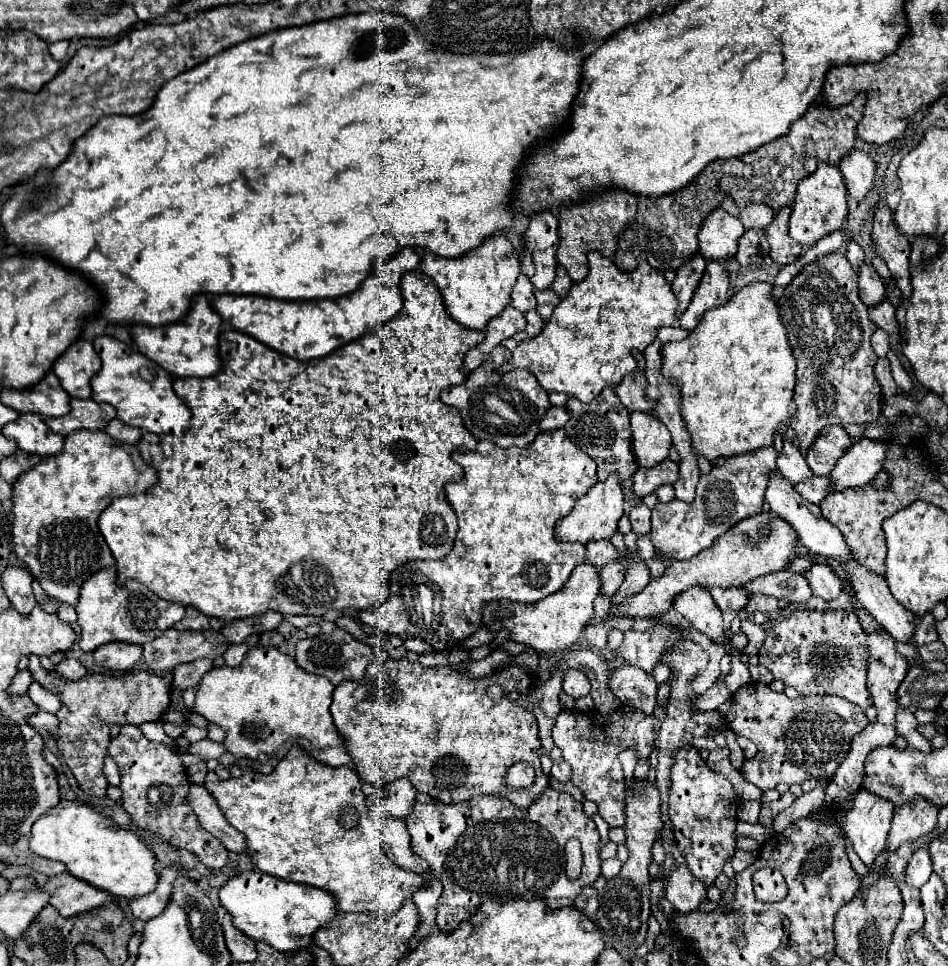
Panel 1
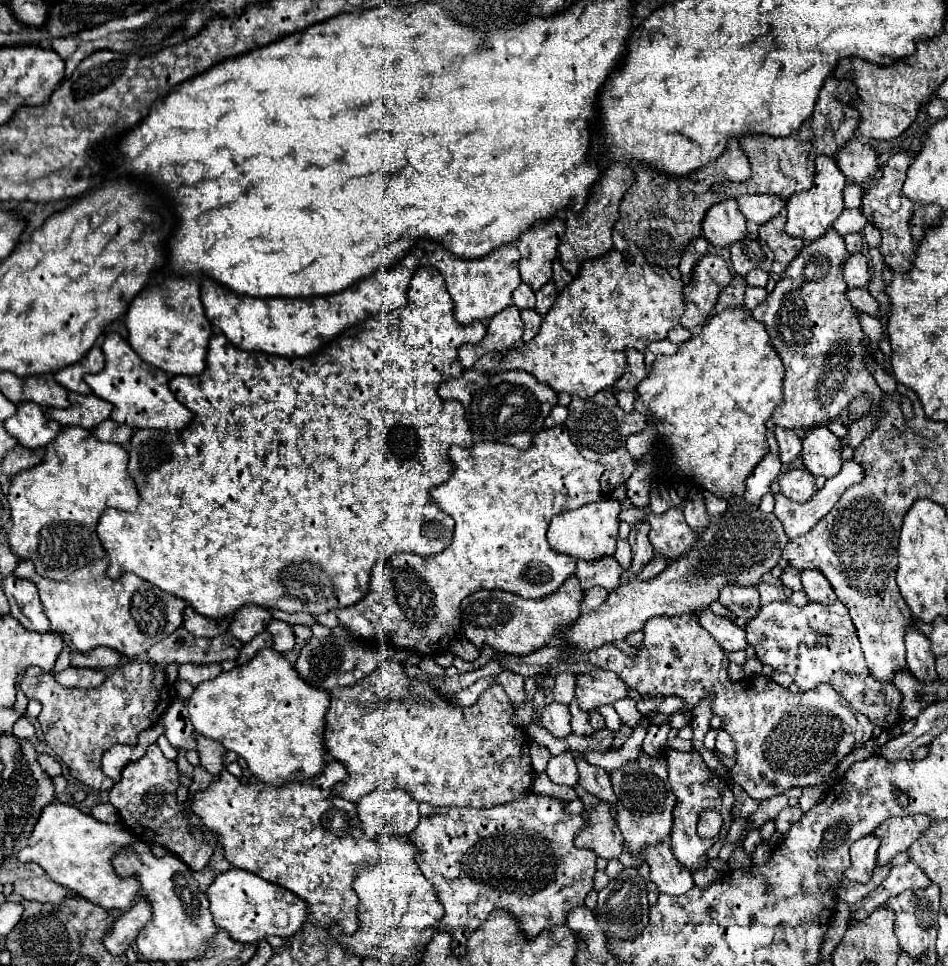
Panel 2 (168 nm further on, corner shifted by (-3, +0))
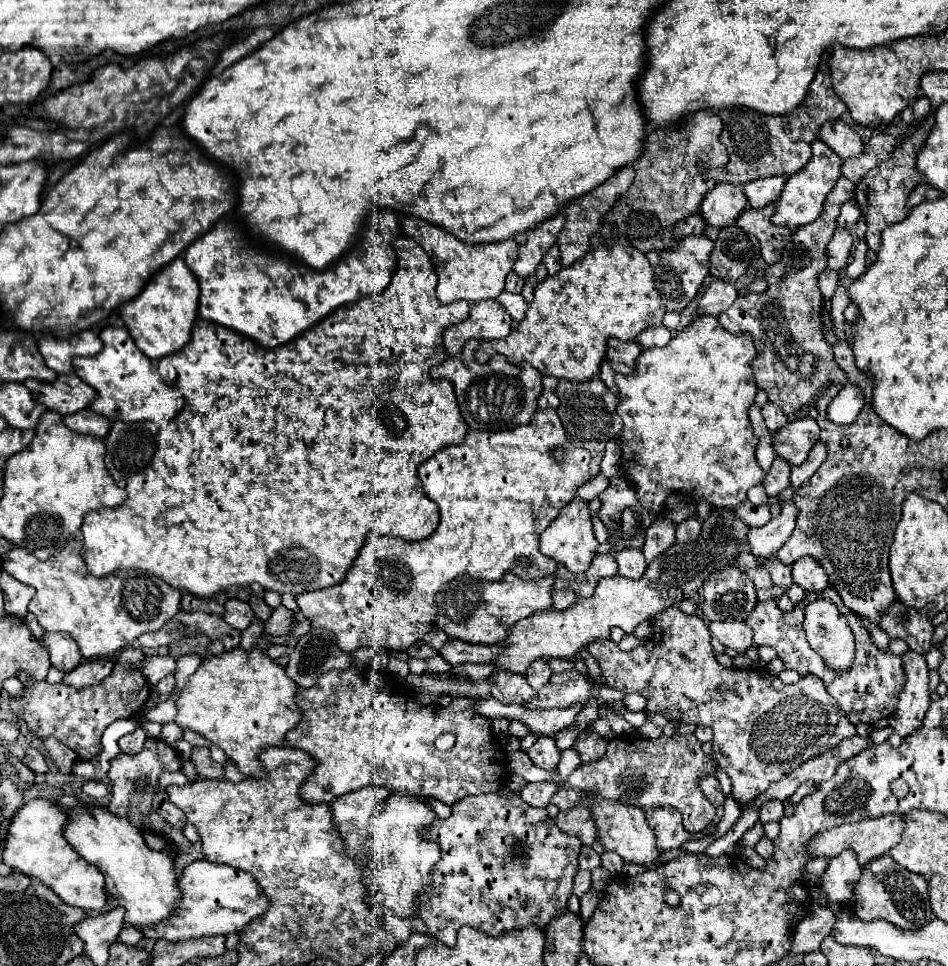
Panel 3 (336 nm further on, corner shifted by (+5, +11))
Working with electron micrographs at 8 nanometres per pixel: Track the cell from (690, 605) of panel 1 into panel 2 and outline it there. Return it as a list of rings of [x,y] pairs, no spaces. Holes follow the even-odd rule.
[[[704,608],[704,612],[696,612],[698,624],[710,632],[710,636],[726,650],[726,652],[734,652],[734,650],[744,650],[746,648],[746,636],[744,630],[740,626],[736,626],[734,622],[730,622],[724,616],[718,616],[714,612],[710,612],[708,608]]]

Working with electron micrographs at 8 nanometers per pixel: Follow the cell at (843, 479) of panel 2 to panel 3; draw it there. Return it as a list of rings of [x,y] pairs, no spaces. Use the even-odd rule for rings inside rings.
[[[786,503],[778,517],[770,519],[762,527],[754,527],[748,531],[746,541],[750,545],[750,553],[758,561],[766,561],[774,557],[792,535],[794,525],[796,525],[796,507],[794,503]]]

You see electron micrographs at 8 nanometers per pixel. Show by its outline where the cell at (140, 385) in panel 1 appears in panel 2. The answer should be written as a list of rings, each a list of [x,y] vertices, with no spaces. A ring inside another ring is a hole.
[[[116,332],[106,334],[102,342],[106,366],[100,374],[88,374],[84,380],[92,388],[92,394],[114,404],[112,420],[130,428],[154,428],[154,430],[184,430],[192,422],[192,412],[176,400],[168,388],[168,374],[152,364],[144,364],[132,346]]]

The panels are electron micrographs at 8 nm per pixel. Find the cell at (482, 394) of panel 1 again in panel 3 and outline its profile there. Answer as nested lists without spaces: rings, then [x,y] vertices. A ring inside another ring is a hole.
[[[472,339],[456,357],[450,357],[442,365],[430,369],[434,379],[448,379],[454,383],[460,413],[468,423],[468,429],[502,431],[530,423],[530,417],[538,409],[536,401],[542,393],[542,373],[532,369],[532,365],[512,365],[502,355],[494,355],[482,365],[474,359],[476,349],[478,341]]]

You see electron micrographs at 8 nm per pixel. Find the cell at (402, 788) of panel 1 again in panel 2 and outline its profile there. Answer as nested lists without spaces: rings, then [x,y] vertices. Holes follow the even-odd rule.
[[[378,790],[358,800],[358,814],[364,826],[364,834],[388,834],[408,836],[420,818],[418,804],[404,790]]]

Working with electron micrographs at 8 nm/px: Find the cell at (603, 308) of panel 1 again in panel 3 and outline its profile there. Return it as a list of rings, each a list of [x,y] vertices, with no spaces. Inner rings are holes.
[[[620,238],[612,247],[596,243],[580,261],[544,279],[534,289],[534,299],[520,325],[504,339],[480,341],[476,359],[484,361],[494,353],[502,353],[514,365],[526,361],[542,375],[554,375],[570,381],[588,381],[600,371],[600,379],[618,395],[614,375],[628,373],[628,367],[632,367],[628,365],[630,361],[622,361],[620,355],[640,355],[642,347],[634,341],[638,333],[646,327],[662,325],[666,307],[654,289],[652,277],[654,273],[646,255],[634,249],[628,239]],[[604,353],[610,355],[610,361],[608,357],[604,361]]]

